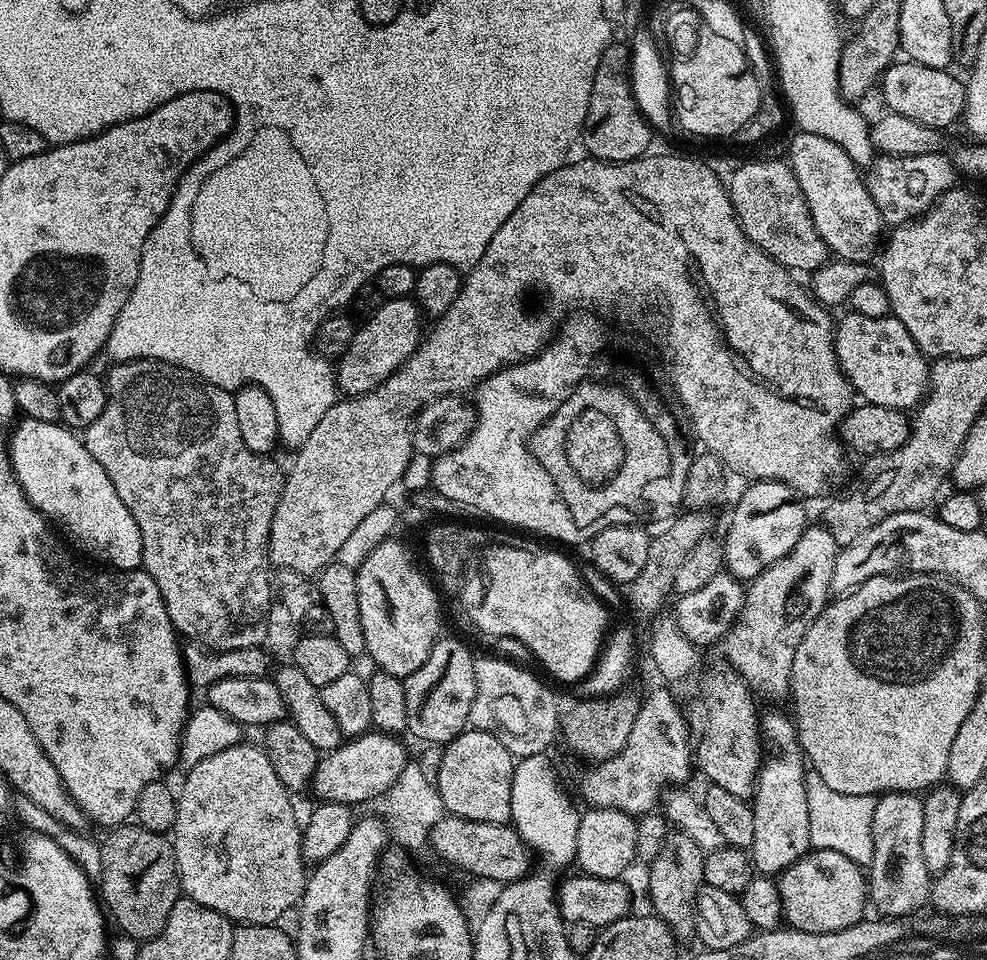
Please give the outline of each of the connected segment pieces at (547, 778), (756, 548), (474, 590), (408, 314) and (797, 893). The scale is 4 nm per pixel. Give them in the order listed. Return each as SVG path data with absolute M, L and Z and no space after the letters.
M539 752L529 756L519 757L512 770L512 789L510 790L510 810L512 811L511 825L517 834L523 838L533 853L540 855L540 860L548 868L564 868L576 858L578 846L578 822L581 813L576 812L570 797L564 793L564 788L559 784L560 776L552 765L551 755Z
M758 480L747 485L749 488L740 496L736 509L732 512L732 522L728 530L728 537L723 537L724 568L741 582L751 582L758 574L762 574L778 558L790 554L794 550L794 542L802 538L806 527L804 521L804 508L799 504L797 493L793 492L787 484L777 480Z
M500 544L497 548L488 548L484 552L484 557L480 560L477 568L469 567L463 573L462 581L464 585L460 588L460 604L464 607L466 615L472 619L472 624L480 632L485 632L488 636L505 636L508 640L521 640L538 659L544 663L544 668L556 680L561 680L569 686L575 685L591 672L596 664L596 657L600 655L601 647L606 639L606 633L609 631L608 612L592 596L587 596L582 589L576 588L576 568L560 552L531 552L528 548L511 548L508 544Z
M403 296L393 300L385 299L378 310L367 317L357 327L350 346L335 361L336 387L345 397L364 396L372 392L390 374L398 371L405 362L415 354L420 345L422 331L420 332L422 313L420 305L415 299Z
M821 848L809 850L798 862L794 862L794 866L790 866L786 871L780 873L778 883L780 885L780 906L783 919L786 921L787 927L796 928L799 932L837 932L838 930L846 930L865 919L864 907L867 909L870 904L870 889L865 869L861 865L850 862L850 858L846 858L846 854L838 854L838 850L822 850Z

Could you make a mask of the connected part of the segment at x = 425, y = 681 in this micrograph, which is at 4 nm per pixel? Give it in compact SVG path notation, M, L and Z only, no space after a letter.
M437 639L436 645L430 650L426 662L414 670L404 680L406 690L406 718L408 719L408 732L416 735L418 739L425 740L428 746L446 746L451 740L460 735L469 727L470 706L474 706L474 694L476 693L476 679L474 678L474 666L477 657L460 640Z

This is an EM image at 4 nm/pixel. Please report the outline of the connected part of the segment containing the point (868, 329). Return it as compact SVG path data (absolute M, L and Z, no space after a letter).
M854 311L847 315L838 320L838 355L855 395L865 404L915 409L929 389L929 357L920 351L906 326L895 316L866 318Z

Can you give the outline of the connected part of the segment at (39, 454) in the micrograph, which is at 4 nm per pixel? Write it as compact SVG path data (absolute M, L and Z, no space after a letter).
M27 418L21 419L13 427L8 441L8 456L12 460L12 469L16 480L22 486L26 498L57 529L65 528L86 551L101 560L101 565L117 572L135 572L142 565L142 534L134 514L126 510L114 482L110 482L106 470L98 466L94 454L84 445L83 439L73 429L57 422L38 422Z

